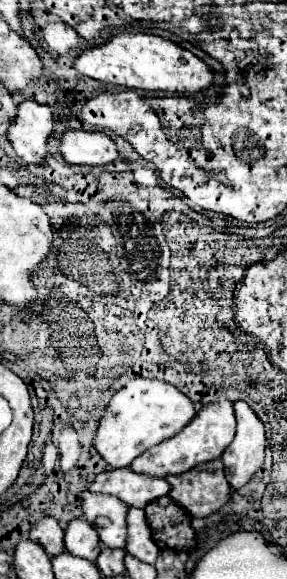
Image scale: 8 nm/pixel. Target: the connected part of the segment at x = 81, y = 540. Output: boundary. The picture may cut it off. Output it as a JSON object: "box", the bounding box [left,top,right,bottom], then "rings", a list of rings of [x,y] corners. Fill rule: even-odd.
{"box":[64,518,102,562],"rings":[[[74,518],[68,522],[64,530],[64,546],[66,546],[66,552],[86,558],[90,562],[96,560],[102,548],[96,530],[82,518]]]}

